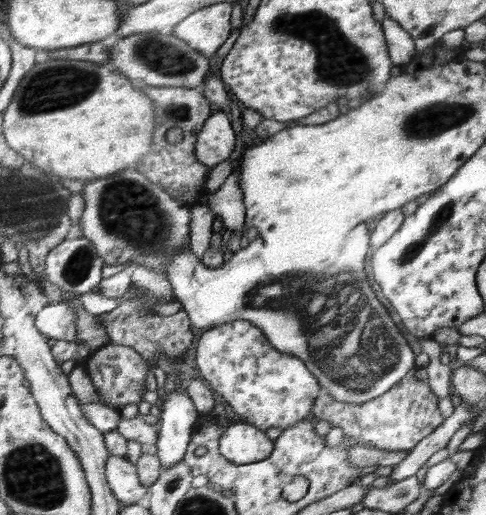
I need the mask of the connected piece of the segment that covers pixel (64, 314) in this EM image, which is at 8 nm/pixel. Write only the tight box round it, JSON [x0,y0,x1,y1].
[37,302,77,342]

